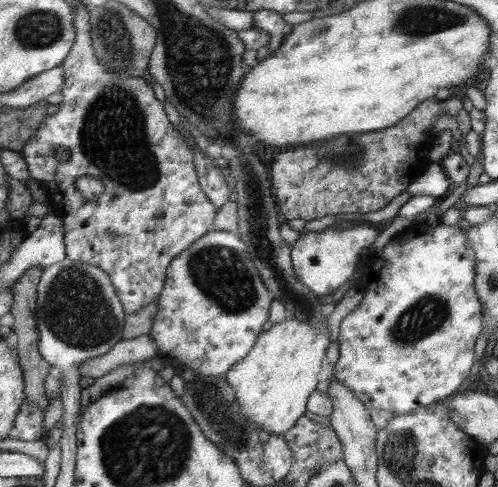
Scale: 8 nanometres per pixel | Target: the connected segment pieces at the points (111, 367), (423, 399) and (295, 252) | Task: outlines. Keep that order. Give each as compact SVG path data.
M143 335L133 340L120 342L104 356L87 360L81 369L84 376L99 379L127 364L136 365L154 356L157 356L156 344L148 335Z
M425 222L421 224L410 224L406 230L402 230L396 238L392 238L381 250L382 254L372 264L370 276L366 278L366 293L361 303L340 323L339 337L339 359L334 365L333 375L330 379L336 379L344 383L352 392L361 399L366 406L373 410L385 410L394 414L406 414L411 410L419 409L428 405L440 403L442 398L458 390L458 386L470 376L470 370L476 362L474 356L474 344L482 330L482 303L475 287L475 249L468 239L467 232L460 226L446 226L438 223L436 226L428 226Z
M360 226L349 230L328 227L323 231L302 232L296 244L292 246L292 266L295 268L295 276L302 281L310 290L316 291L328 302L336 300L336 292L346 280L354 274L362 248L368 242L369 246L376 240L380 232L372 227Z

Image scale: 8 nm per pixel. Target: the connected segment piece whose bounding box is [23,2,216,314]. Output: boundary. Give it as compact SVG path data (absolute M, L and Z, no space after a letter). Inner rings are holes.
M84 2L76 5L77 43L63 64L66 69L66 84L62 90L64 100L60 111L49 115L23 155L31 166L33 178L47 190L53 209L59 211L66 221L68 258L106 270L123 298L127 313L132 314L157 300L166 285L167 270L172 261L192 242L208 234L216 218L216 207L198 184L192 152L186 146L185 138L174 130L174 125L166 117L163 104L155 97L150 83L131 75L120 75L100 62L91 33L91 8ZM61 146L72 150L72 158L59 158ZM84 176L92 176L105 184L106 190L98 201L86 200L79 184Z

